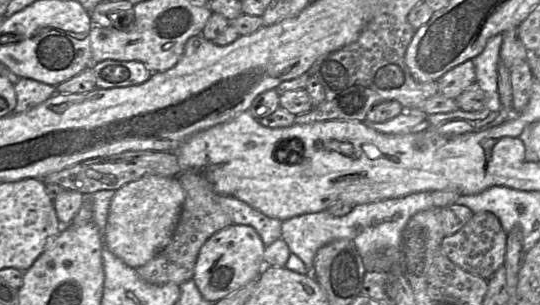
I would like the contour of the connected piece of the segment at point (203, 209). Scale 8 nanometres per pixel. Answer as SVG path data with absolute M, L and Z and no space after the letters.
M181 172L178 178L184 189L184 203L173 236L148 263L136 269L140 278L151 284L180 285L193 279L196 260L202 245L213 234L233 224L229 215L217 203L217 193L203 176L194 172Z

